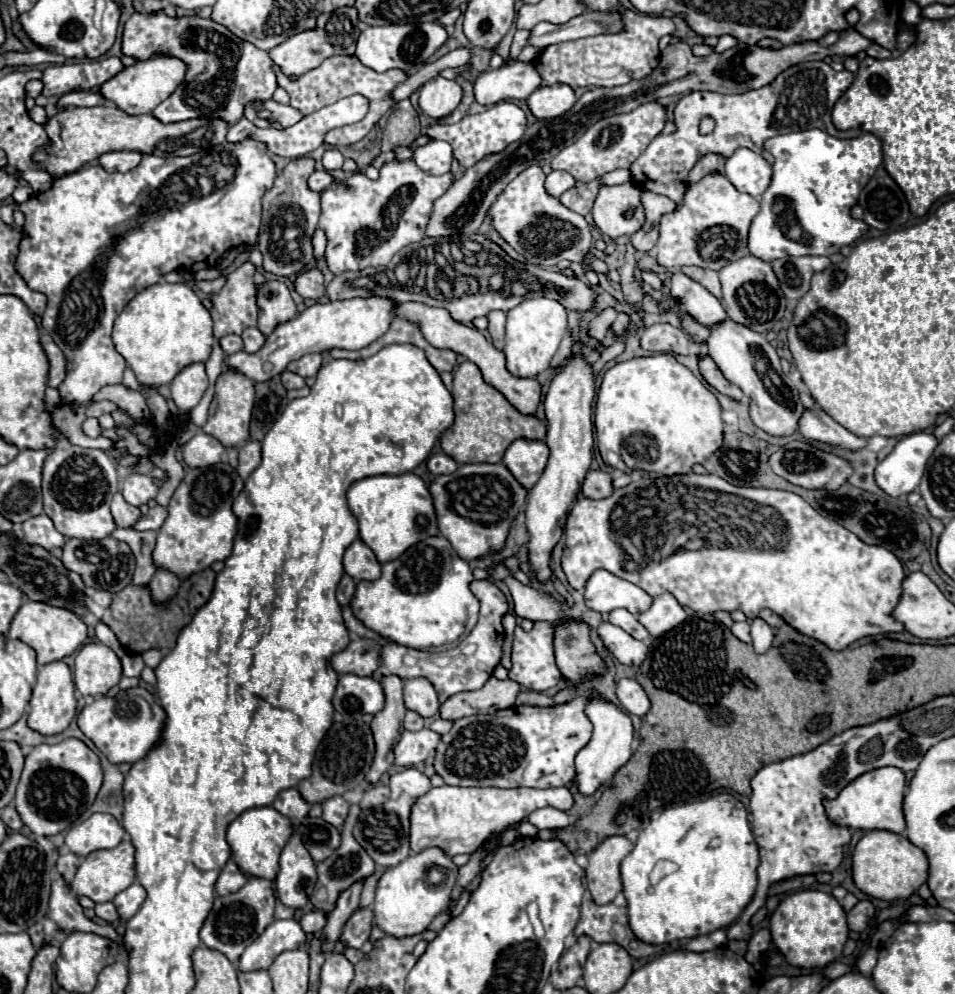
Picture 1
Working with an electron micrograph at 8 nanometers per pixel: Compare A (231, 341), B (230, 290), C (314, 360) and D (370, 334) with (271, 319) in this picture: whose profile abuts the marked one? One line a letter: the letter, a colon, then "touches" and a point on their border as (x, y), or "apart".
A: apart
B: touches (256, 305)
C: apart
D: touches (283, 323)

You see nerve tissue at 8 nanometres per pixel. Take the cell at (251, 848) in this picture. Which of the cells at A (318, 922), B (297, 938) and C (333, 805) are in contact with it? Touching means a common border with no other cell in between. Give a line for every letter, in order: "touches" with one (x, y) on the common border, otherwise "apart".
A: apart
B: apart
C: apart

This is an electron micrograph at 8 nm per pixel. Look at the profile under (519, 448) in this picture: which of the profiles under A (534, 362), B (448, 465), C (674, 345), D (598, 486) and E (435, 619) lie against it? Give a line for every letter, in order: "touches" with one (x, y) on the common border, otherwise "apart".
A: apart
B: apart
C: apart
D: apart
E: apart

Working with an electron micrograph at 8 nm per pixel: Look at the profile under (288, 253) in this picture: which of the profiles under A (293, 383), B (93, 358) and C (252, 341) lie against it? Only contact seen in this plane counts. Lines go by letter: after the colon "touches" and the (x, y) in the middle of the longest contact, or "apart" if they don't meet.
A: apart
B: touches (261, 208)
C: apart

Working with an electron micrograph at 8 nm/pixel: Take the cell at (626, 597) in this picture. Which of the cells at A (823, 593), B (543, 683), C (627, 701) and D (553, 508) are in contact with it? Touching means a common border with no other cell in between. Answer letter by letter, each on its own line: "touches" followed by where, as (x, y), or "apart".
A: touches (619, 577)
B: apart
C: apart
D: apart

